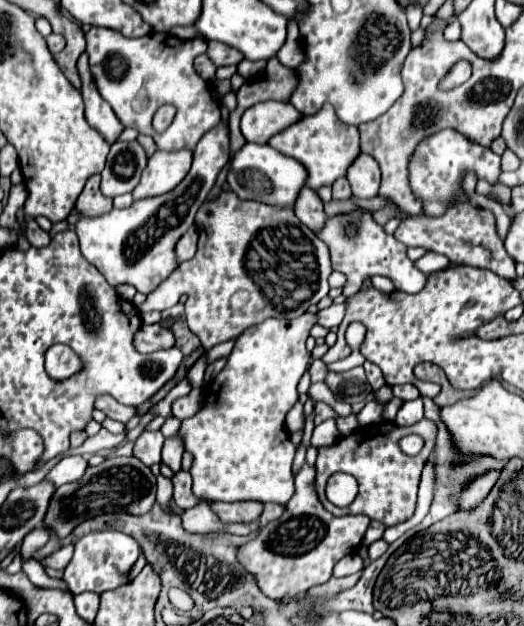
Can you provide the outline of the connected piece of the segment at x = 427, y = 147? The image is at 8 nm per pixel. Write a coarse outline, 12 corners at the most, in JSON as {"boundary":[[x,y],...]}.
{"boundary":[[453,128],[409,158],[411,192],[437,218],[469,202],[463,180],[495,184],[501,156]]}

